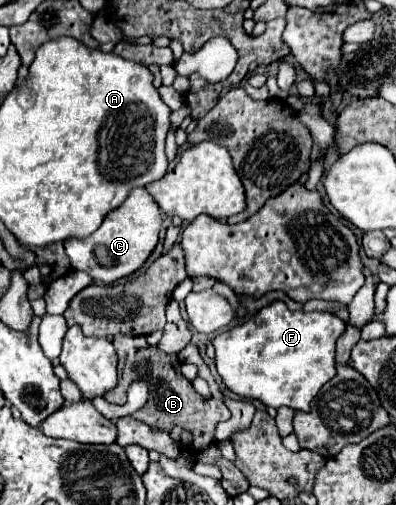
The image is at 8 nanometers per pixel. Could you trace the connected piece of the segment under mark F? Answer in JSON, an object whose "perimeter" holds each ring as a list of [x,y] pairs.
{"perimeter":[[[283,302],[261,308],[253,322],[233,326],[211,340],[223,384],[241,398],[259,400],[273,408],[289,406],[307,412],[321,386],[337,374],[335,340],[343,334],[345,322],[329,312],[291,312]]]}

